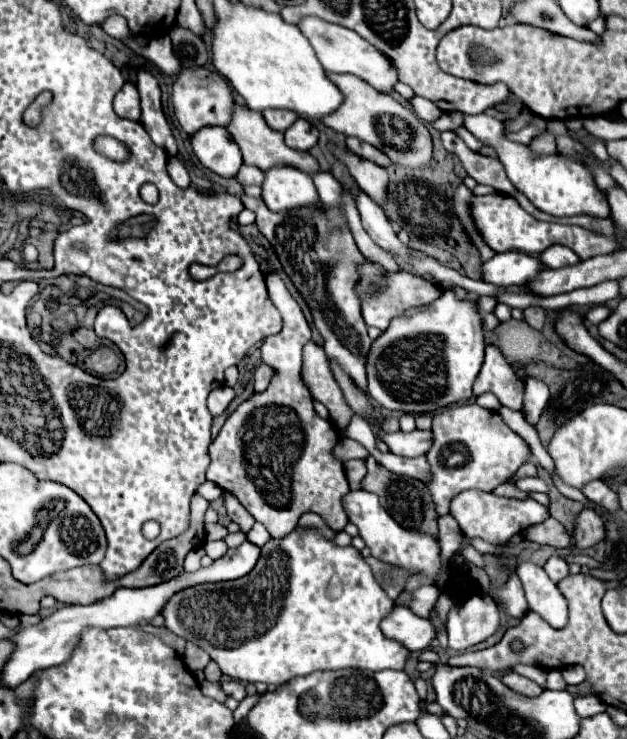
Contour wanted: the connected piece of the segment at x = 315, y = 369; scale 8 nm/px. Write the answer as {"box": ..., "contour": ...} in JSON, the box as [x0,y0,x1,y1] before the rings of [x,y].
{"box":[302,342,354,429],"contour":[[[308,342],[306,346],[308,346],[308,352],[304,352],[304,364],[302,364],[304,382],[312,398],[328,408],[331,422],[338,428],[344,429],[354,413],[346,403],[342,390],[338,388],[330,372],[328,356],[324,348],[316,346],[314,342]]]}

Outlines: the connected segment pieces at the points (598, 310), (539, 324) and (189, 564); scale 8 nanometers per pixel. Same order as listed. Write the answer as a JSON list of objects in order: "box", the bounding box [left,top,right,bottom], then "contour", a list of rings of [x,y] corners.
[{"box":[586,304,610,324],"contour":[[[598,304],[598,306],[592,306],[590,310],[588,310],[588,314],[586,314],[586,318],[592,322],[592,324],[600,324],[600,322],[604,322],[608,316],[610,316],[610,308],[606,306],[606,304]]]},{"box":[524,306,546,330],"contour":[[[530,306],[524,310],[524,316],[526,316],[526,322],[536,328],[536,330],[544,330],[544,324],[546,324],[546,312],[542,308],[536,308],[536,306]]]},{"box":[184,548,206,572],"contour":[[[204,548],[192,550],[192,552],[186,556],[186,560],[184,560],[184,570],[186,570],[186,572],[194,572],[194,570],[198,570],[198,568],[200,568],[200,558],[202,558],[204,554],[206,554]]]}]

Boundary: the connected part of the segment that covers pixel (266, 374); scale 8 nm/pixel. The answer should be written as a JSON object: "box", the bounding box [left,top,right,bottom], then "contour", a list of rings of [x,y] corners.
{"box":[254,364,274,392],"contour":[[[260,364],[260,366],[256,368],[256,376],[254,376],[254,390],[256,390],[256,392],[262,392],[262,390],[270,384],[272,374],[274,374],[274,370],[272,370],[270,366]]]}

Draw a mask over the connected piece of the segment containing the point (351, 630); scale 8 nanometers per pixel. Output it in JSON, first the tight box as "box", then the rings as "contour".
{"box":[162,528,410,686],"contour":[[[296,528],[284,538],[270,538],[262,546],[262,554],[254,570],[238,580],[198,584],[172,596],[162,610],[166,618],[164,626],[174,634],[198,644],[218,662],[220,670],[244,682],[266,682],[282,686],[296,676],[306,676],[316,670],[404,670],[410,650],[398,640],[386,638],[380,630],[380,622],[390,614],[394,602],[376,582],[372,568],[356,550],[350,546],[338,546],[324,538],[316,528]]]}

